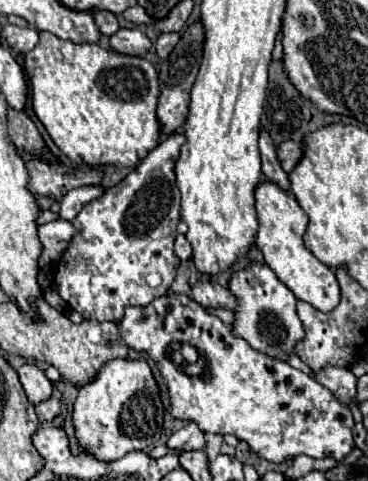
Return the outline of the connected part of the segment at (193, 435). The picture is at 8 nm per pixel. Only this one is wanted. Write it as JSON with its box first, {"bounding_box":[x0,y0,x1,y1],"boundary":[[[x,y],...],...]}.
{"bounding_box":[166,423,206,451],"boundary":[[[186,423],[186,427],[182,427],[176,433],[172,433],[172,437],[168,439],[166,445],[168,445],[170,451],[182,451],[182,449],[198,451],[198,449],[204,449],[206,437],[198,429],[196,423]]]}

